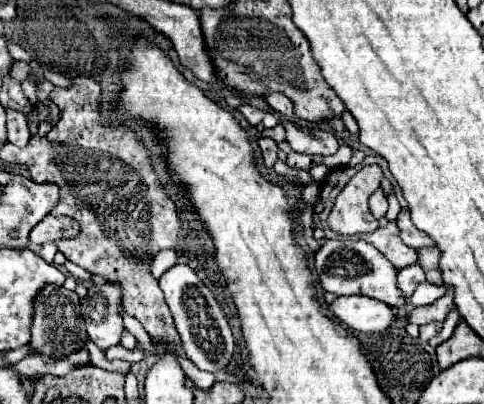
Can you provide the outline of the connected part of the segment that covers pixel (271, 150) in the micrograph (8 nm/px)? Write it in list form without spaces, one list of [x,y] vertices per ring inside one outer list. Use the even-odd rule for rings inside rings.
[[[260,138],[258,140],[260,144],[260,150],[262,150],[262,160],[264,160],[264,166],[272,168],[274,162],[278,160],[278,144],[272,140],[272,138]]]

